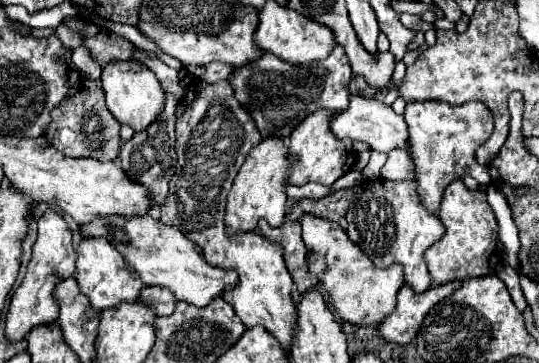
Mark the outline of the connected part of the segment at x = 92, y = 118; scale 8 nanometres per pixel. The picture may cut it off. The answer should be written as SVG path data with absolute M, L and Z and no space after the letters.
M82 79L76 85L80 87L76 93L68 95L64 101L60 101L52 111L52 123L46 129L48 141L62 149L70 157L94 157L98 161L112 161L118 155L118 149L122 145L120 141L120 123L110 115L104 103L104 89L100 79Z

